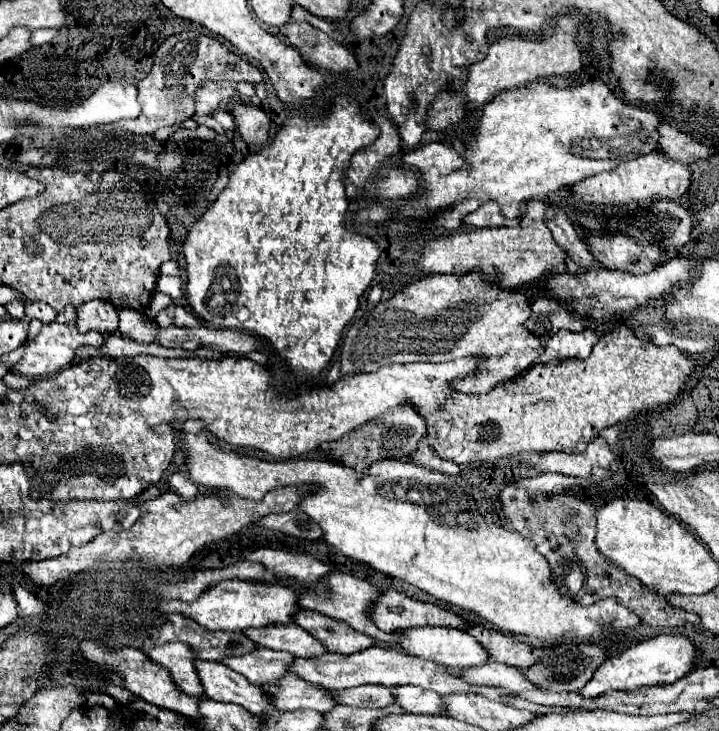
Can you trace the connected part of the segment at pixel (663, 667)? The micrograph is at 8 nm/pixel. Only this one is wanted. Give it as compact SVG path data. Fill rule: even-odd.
M660 635L634 643L620 655L604 661L592 679L578 691L582 697L596 699L608 691L636 691L640 687L670 685L694 669L694 645L690 639L680 635Z

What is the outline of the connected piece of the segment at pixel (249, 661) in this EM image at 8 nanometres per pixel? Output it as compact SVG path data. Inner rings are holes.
M256 647L256 651L242 655L240 659L222 659L226 667L244 675L250 683L274 683L288 673L292 655L286 651L272 651L266 647Z

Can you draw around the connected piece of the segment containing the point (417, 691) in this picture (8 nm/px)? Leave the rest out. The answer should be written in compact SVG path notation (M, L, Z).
M414 685L394 687L394 701L408 713L424 713L424 715L438 715L442 713L444 707L438 693Z

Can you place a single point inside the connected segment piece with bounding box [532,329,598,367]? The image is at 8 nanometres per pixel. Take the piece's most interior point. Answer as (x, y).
(564, 345)

